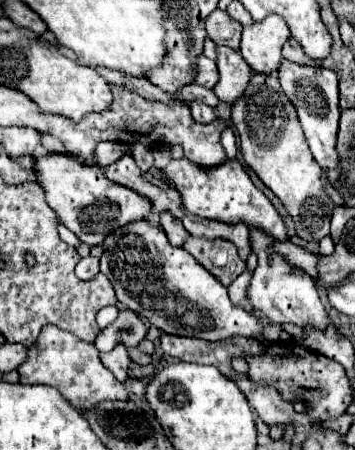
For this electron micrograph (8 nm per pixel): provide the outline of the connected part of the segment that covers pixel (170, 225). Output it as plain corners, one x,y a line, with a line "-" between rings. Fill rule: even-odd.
162,211
162,213
158,215
158,221
160,221
164,233
168,235
168,241
170,241
174,247
182,247
182,243
184,243
186,237
188,237
188,231
184,229
184,225
182,225
176,217
172,217
168,211

